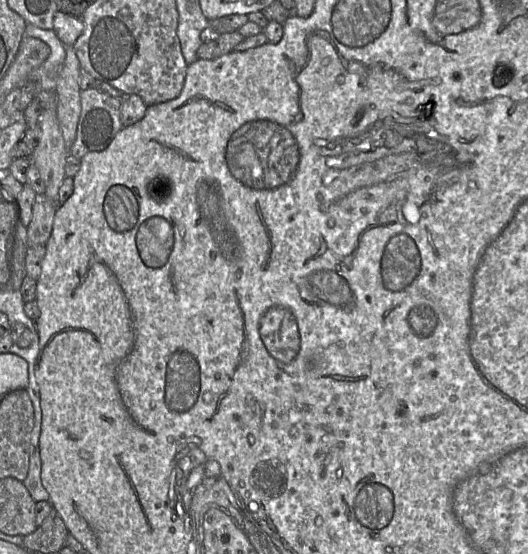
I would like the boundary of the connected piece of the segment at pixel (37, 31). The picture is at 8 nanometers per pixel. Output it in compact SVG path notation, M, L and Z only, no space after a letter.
M26 23L24 37L33 37L44 41L50 47L50 55L46 61L28 76L28 81L38 82L41 90L56 89L56 79L65 58L65 45L53 30L41 29L31 23Z

